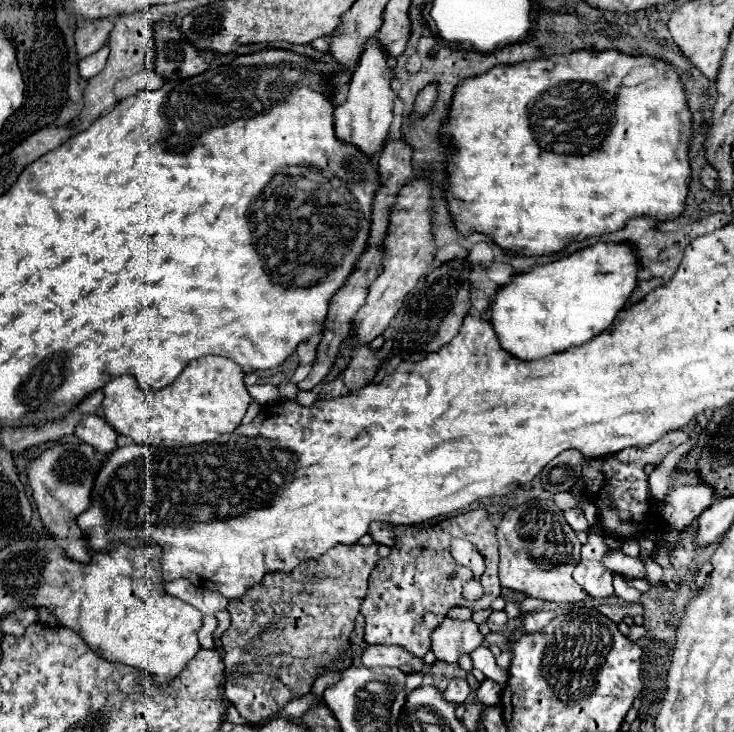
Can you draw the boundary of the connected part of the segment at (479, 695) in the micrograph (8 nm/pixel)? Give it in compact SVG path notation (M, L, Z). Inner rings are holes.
M484 680L476 690L476 700L484 706L488 704L494 706L494 704L500 704L500 694L502 694L502 688L494 680Z

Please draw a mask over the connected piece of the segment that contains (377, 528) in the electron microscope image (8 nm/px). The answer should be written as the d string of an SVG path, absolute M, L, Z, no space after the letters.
M372 522L368 534L374 538L376 544L386 544L386 546L394 546L396 540L396 526L394 524L386 524L386 522Z

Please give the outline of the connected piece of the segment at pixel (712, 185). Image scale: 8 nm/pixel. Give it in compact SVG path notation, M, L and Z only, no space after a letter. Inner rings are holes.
M706 166L706 168L702 170L700 178L702 178L702 184L704 184L706 188L710 188L711 191L717 189L718 174L716 174L716 170L714 170L712 166Z

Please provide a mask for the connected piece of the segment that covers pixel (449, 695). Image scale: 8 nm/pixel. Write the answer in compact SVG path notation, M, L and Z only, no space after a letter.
M456 678L448 684L448 688L444 690L444 698L450 700L450 702L456 702L456 704L462 704L466 700L466 696L470 694L470 686L466 682L466 678Z

